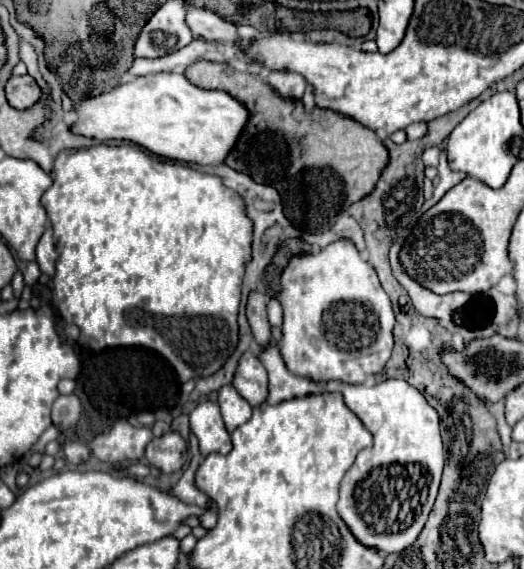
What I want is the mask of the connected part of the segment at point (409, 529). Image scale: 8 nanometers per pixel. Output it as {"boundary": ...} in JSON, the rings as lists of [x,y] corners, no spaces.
{"boundary":[[[387,379],[373,387],[349,385],[339,380],[319,384],[326,391],[335,391],[335,389],[343,391],[347,407],[363,421],[363,425],[371,431],[373,441],[375,441],[371,449],[363,449],[357,455],[353,467],[347,471],[347,475],[341,481],[339,503],[337,503],[339,515],[343,517],[351,533],[355,533],[355,537],[363,541],[363,545],[377,547],[379,553],[397,553],[397,551],[407,549],[419,537],[427,521],[427,515],[435,503],[439,481],[441,481],[441,471],[443,471],[445,457],[447,457],[447,451],[443,449],[443,441],[439,435],[439,415],[425,401],[419,389],[415,389],[403,379]]]}

